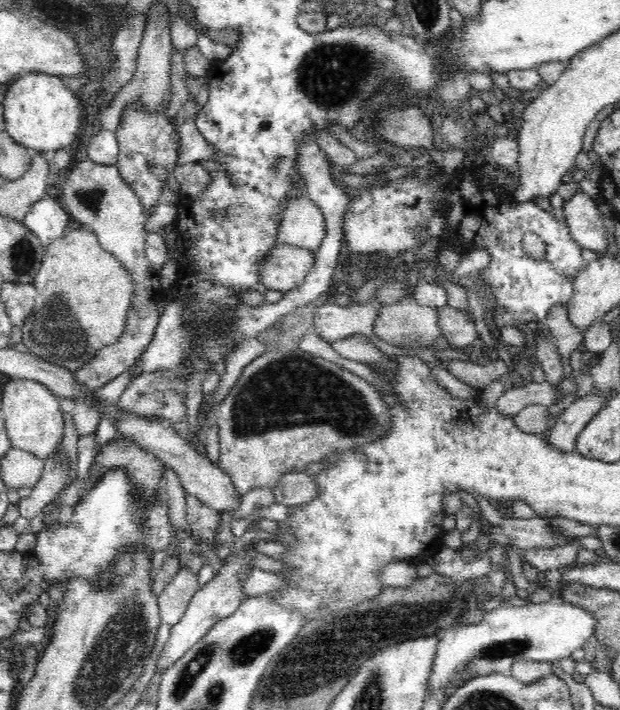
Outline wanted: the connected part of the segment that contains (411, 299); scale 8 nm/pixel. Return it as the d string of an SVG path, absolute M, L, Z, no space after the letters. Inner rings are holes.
M406 295L391 305L381 308L378 318L374 320L374 334L378 335L384 342L406 347L432 347L448 349L444 335L438 326L438 308L434 306L421 306L414 295Z

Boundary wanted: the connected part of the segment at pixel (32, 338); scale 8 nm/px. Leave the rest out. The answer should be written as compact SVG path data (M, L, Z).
M66 229L62 238L51 242L33 285L38 296L21 328L21 342L28 346L30 354L76 373L101 348L122 338L134 298L132 277L114 254L102 248L90 229Z

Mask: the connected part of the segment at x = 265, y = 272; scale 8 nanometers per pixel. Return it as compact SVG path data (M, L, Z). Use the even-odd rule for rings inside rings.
M290 244L272 248L260 266L260 283L270 290L286 293L296 288L316 264L316 252Z

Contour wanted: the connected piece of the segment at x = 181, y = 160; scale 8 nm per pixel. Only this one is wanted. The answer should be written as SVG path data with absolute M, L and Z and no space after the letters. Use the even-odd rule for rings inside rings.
M188 116L178 128L178 159L176 167L201 160L216 160L216 148L210 146L201 136L195 124L195 117Z

